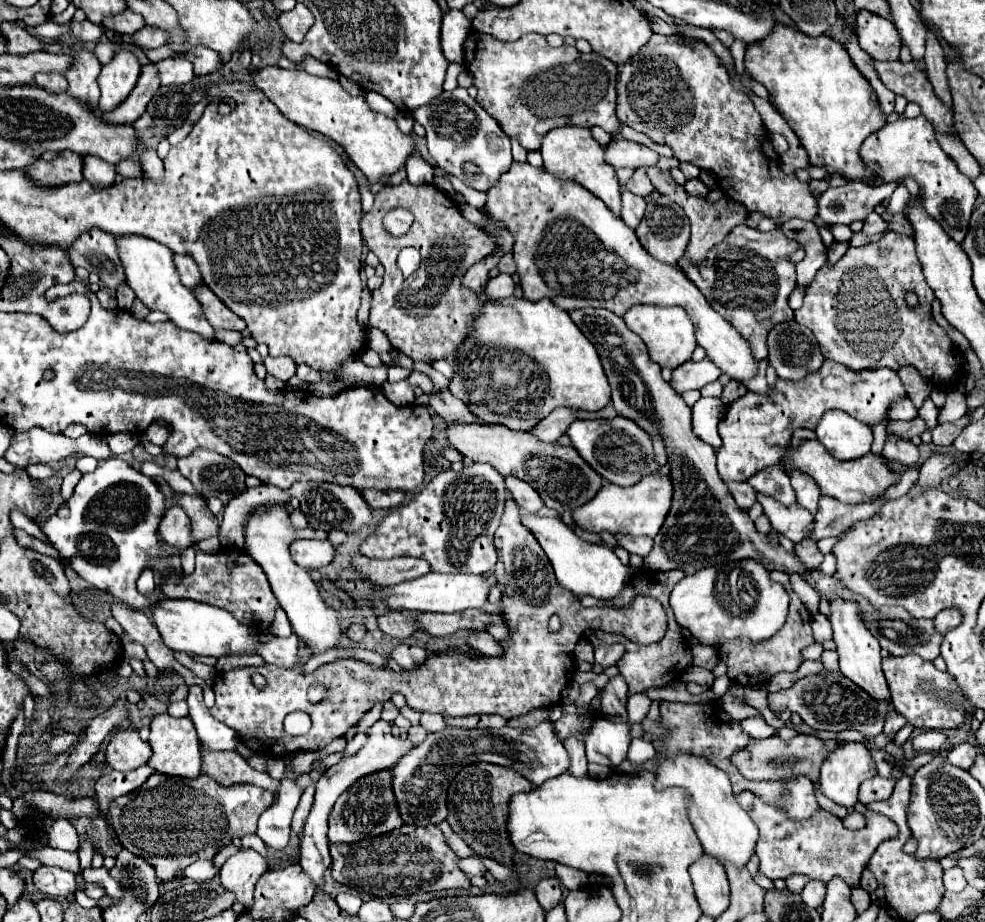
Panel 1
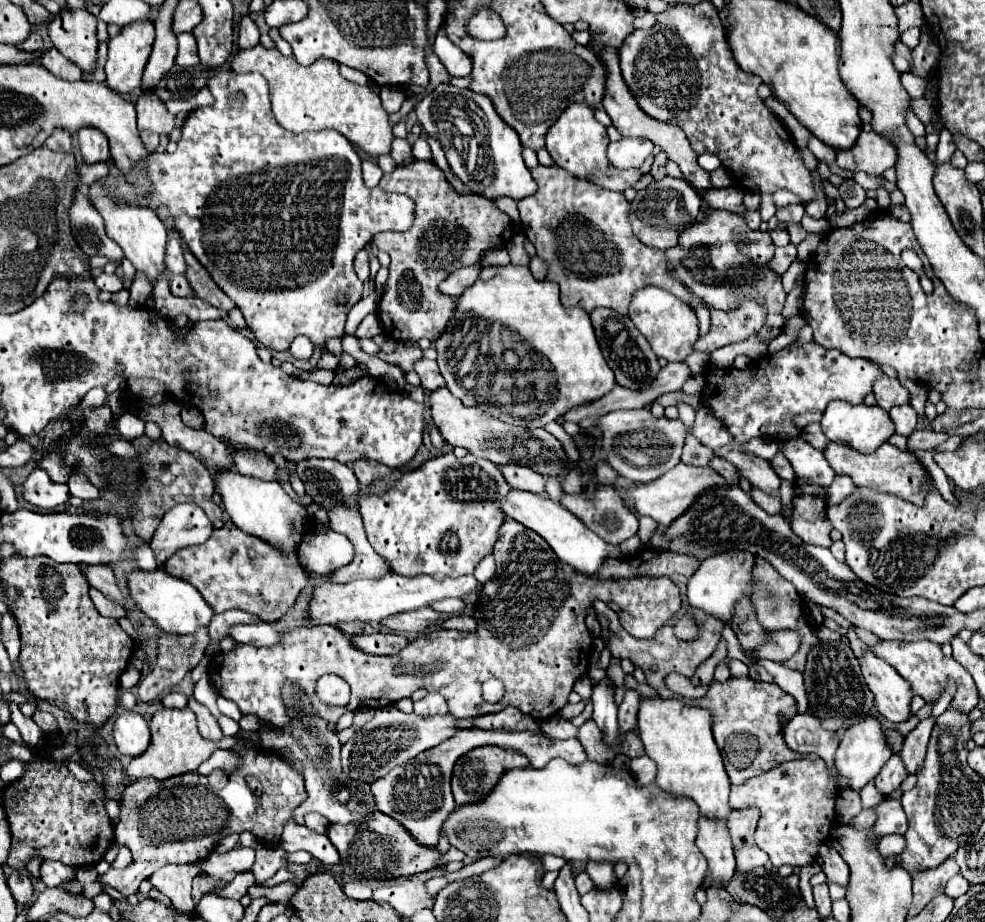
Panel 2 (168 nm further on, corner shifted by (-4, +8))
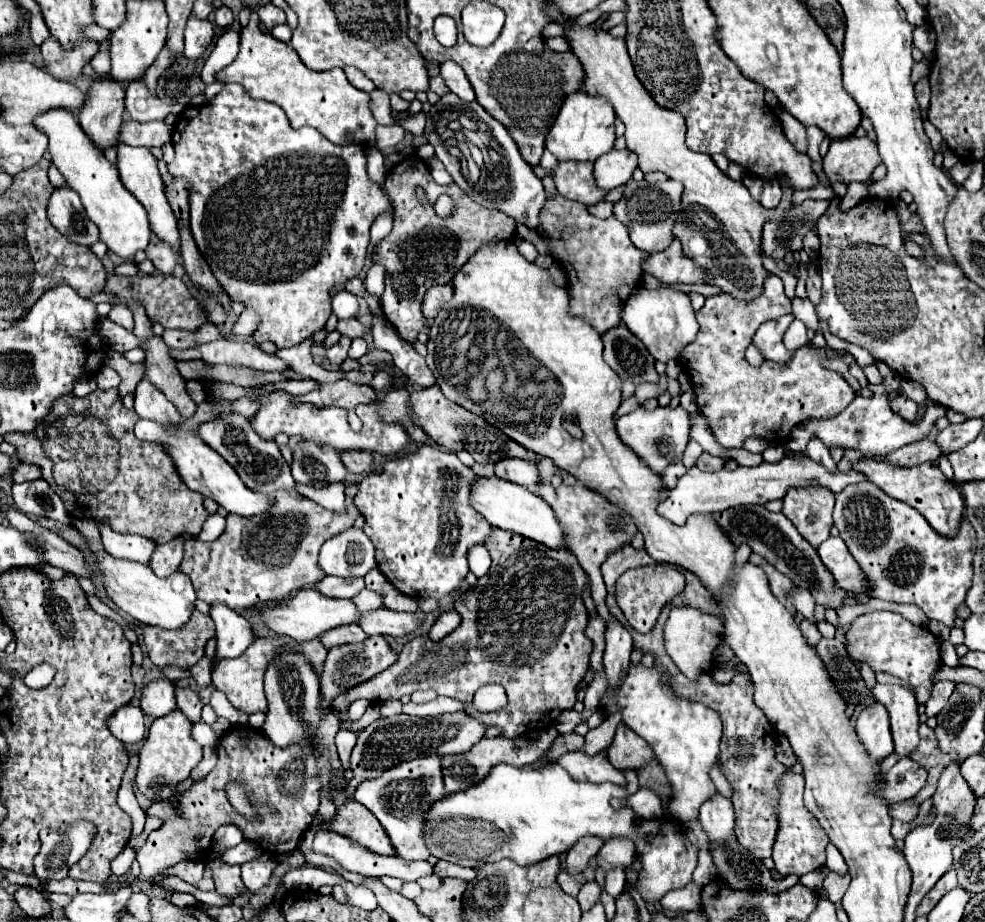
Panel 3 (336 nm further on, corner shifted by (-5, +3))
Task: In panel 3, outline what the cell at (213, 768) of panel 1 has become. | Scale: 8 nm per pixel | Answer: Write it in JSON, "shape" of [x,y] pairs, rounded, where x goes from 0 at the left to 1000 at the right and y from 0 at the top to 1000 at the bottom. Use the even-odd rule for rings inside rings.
{"shape":[[[178,744],[178,759],[180,759],[180,768],[194,781],[194,783],[200,783],[204,779],[204,759],[202,755],[194,748],[194,746],[184,746],[184,744]]]}

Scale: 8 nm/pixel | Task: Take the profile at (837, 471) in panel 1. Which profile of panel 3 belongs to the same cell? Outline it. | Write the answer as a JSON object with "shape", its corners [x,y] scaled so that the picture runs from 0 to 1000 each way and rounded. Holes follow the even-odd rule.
{"shape":[[[874,497],[868,505],[868,510],[876,512],[880,521],[890,525],[898,536],[903,536],[909,542],[915,542],[923,549],[927,549],[933,557],[939,560],[939,564],[945,568],[945,573],[961,584],[968,584],[974,577],[974,568],[978,564],[980,555],[980,542],[976,534],[970,529],[968,523],[963,523],[953,508],[945,508],[945,503],[935,503],[929,508],[911,508],[896,499],[880,499]]]}

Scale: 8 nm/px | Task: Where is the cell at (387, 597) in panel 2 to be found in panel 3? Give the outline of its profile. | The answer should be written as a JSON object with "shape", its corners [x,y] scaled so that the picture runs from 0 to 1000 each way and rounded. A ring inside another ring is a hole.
{"shape":[[[304,640],[295,651],[277,655],[267,659],[265,664],[265,675],[273,683],[277,683],[281,690],[293,690],[299,692],[302,696],[312,696],[316,692],[324,692],[328,685],[348,679],[348,677],[362,677],[366,666],[360,659],[356,651],[340,651],[340,649],[330,649],[322,640]]]}

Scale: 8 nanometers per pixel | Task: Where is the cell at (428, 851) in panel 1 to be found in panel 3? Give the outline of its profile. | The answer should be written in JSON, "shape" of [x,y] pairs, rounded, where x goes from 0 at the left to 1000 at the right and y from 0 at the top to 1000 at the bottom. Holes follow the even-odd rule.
{"shape":[[[354,868],[350,876],[344,876],[338,889],[332,889],[326,894],[328,898],[340,900],[348,907],[354,907],[356,911],[369,915],[371,920],[383,924],[383,926],[393,926],[399,928],[401,922],[395,913],[395,907],[387,898],[385,889],[364,870]]]}

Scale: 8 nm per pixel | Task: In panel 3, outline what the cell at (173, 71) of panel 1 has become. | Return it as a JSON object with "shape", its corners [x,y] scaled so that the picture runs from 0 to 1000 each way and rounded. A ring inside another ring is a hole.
{"shape":[[[194,17],[188,30],[188,56],[186,56],[188,63],[192,65],[202,63],[216,43],[216,39],[218,39],[218,28],[212,22]]]}

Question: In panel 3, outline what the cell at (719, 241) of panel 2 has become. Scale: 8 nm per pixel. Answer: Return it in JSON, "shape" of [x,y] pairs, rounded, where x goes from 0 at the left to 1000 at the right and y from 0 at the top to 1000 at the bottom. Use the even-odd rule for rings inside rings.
{"shape":[[[683,260],[673,273],[659,275],[659,282],[655,282],[655,295],[673,308],[712,308],[712,304],[718,302],[704,282],[693,278],[687,260]]]}

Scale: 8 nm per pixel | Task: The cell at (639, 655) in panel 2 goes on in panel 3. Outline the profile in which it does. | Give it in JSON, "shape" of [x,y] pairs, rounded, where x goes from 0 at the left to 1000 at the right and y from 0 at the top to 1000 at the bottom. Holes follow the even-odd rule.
{"shape":[[[635,592],[635,594],[630,594],[630,599],[620,599],[616,603],[616,607],[610,614],[610,620],[612,620],[612,629],[616,633],[618,664],[639,683],[647,703],[651,703],[653,707],[663,707],[665,709],[665,722],[675,729],[675,738],[679,738],[685,753],[689,753],[693,757],[699,757],[699,759],[708,759],[708,761],[720,766],[722,770],[730,772],[732,783],[734,783],[730,829],[732,829],[732,835],[742,850],[742,857],[744,857],[742,868],[744,868],[744,874],[746,874],[746,905],[748,905],[752,918],[756,918],[766,931],[781,931],[783,922],[785,922],[785,911],[787,911],[787,905],[789,905],[789,883],[787,883],[787,879],[789,879],[789,846],[799,837],[799,833],[787,822],[787,816],[785,816],[787,790],[781,785],[781,781],[777,779],[773,768],[769,768],[769,764],[764,761],[764,742],[758,738],[756,729],[748,731],[740,742],[734,742],[734,744],[728,742],[718,731],[714,731],[708,740],[699,740],[689,729],[689,725],[683,720],[683,716],[677,711],[675,701],[673,701],[673,677],[675,677],[677,666],[683,657],[704,657],[708,662],[732,668],[730,655],[722,649],[720,640],[712,633],[712,629],[706,623],[691,616],[691,623],[695,625],[697,636],[691,642],[691,646],[685,646],[679,655],[675,655],[675,659],[671,662],[671,670],[667,670],[667,677],[663,679],[663,683],[659,688],[651,688],[639,678],[632,664],[630,664],[630,659],[626,657],[626,651],[624,651],[624,631],[635,618],[662,611],[664,608],[655,595],[648,597],[643,592]]]}

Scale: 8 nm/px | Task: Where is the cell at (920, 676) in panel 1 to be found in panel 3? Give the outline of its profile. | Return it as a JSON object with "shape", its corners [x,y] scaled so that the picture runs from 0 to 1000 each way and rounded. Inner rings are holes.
{"shape":[[[882,664],[874,666],[872,670],[866,672],[864,681],[858,688],[858,701],[862,701],[862,711],[866,711],[866,718],[874,720],[880,718],[886,729],[901,729],[905,733],[911,733],[919,740],[923,740],[929,746],[929,755],[933,764],[939,764],[941,757],[945,755],[945,735],[953,725],[953,692],[947,690],[939,679],[929,679],[923,672],[919,672],[915,666],[909,664]]]}

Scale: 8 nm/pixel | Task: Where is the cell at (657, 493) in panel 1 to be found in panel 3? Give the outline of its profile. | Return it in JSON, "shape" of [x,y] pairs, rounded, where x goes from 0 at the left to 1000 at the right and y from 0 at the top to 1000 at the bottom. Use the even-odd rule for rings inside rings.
{"shape":[[[815,492],[797,495],[789,503],[775,501],[766,508],[750,505],[748,510],[732,508],[728,512],[714,512],[710,508],[702,508],[702,510],[697,510],[695,516],[689,518],[687,527],[679,534],[679,540],[669,547],[667,555],[673,562],[681,564],[683,568],[691,570],[697,566],[697,562],[702,557],[724,557],[724,555],[732,555],[732,553],[746,551],[752,547],[777,547],[783,542],[793,542],[799,536],[799,531],[803,531],[803,529],[817,529],[817,527],[829,525],[834,529],[844,531],[846,536],[852,536],[858,527],[876,523],[876,521],[878,521],[878,514],[874,514],[870,510],[854,512],[850,508],[848,512],[842,512],[838,505],[821,499],[821,495],[815,495]]]}

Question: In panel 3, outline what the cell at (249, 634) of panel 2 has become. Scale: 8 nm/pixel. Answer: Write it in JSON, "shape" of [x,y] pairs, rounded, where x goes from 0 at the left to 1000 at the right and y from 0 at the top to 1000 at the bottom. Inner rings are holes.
{"shape":[[[214,655],[212,666],[220,679],[220,707],[216,714],[218,720],[220,716],[243,711],[259,694],[259,685],[255,683],[253,675],[245,666],[237,664],[230,655]]]}

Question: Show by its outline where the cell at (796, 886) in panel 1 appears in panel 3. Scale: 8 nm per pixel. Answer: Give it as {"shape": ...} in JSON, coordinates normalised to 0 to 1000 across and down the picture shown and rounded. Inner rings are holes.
{"shape":[[[842,946],[842,950],[838,952],[838,957],[836,957],[836,963],[840,965],[840,970],[842,970],[842,974],[846,976],[848,972],[856,972],[858,970],[858,965],[860,965],[860,961],[862,961],[862,954],[864,954],[864,950],[862,948],[850,948],[850,946]]]}

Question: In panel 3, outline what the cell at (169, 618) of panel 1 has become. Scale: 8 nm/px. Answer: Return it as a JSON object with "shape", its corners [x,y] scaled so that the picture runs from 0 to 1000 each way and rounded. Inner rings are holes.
{"shape":[[[76,563],[74,568],[88,586],[88,590],[98,607],[98,614],[105,623],[107,644],[119,655],[119,659],[129,664],[139,675],[145,675],[151,679],[176,683],[176,681],[184,681],[190,677],[190,672],[194,670],[194,664],[196,664],[198,649],[200,649],[192,625],[188,625],[184,620],[176,620],[170,627],[159,627],[159,625],[155,625],[155,618],[149,612],[141,612],[135,607],[125,607],[125,605],[115,605],[113,601],[109,601],[105,590],[103,590],[103,577],[94,564]]]}

